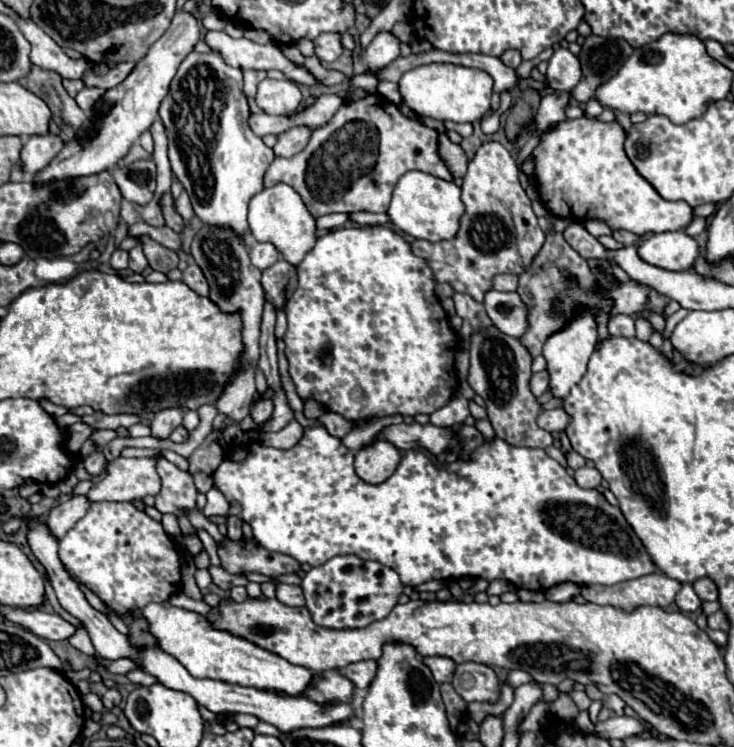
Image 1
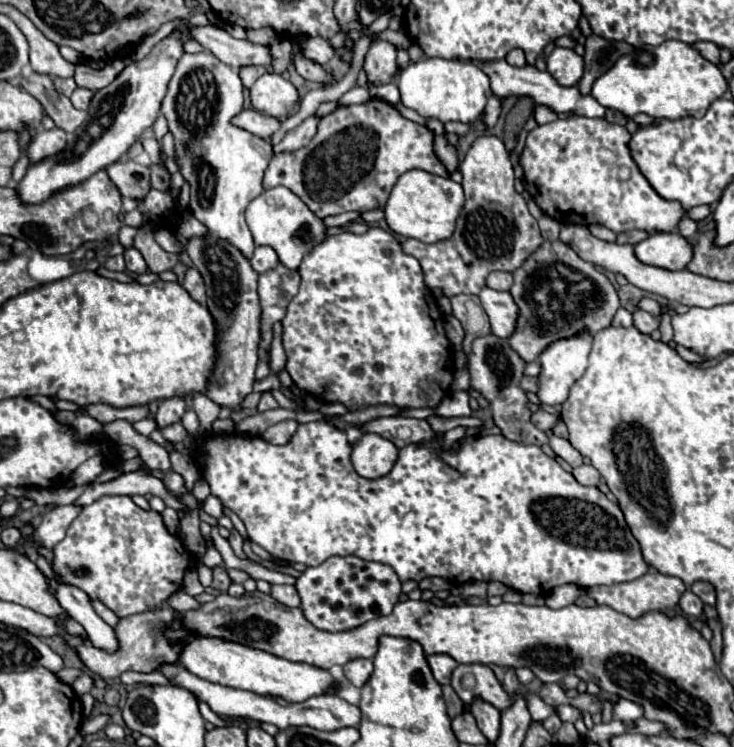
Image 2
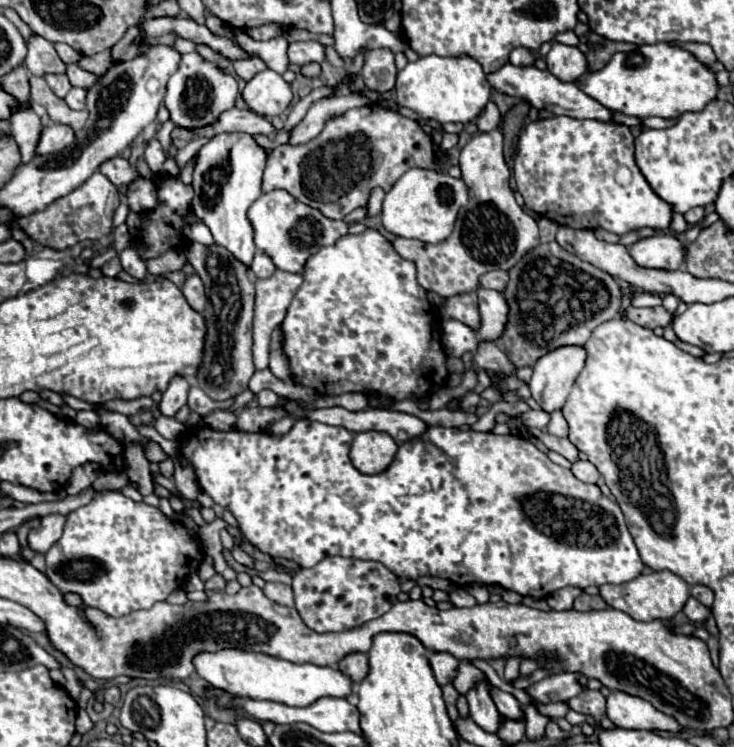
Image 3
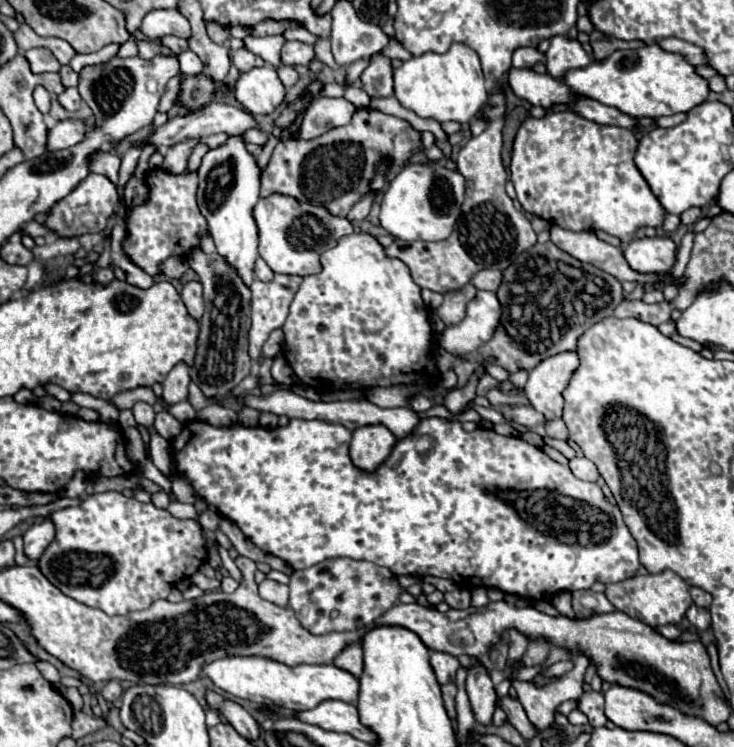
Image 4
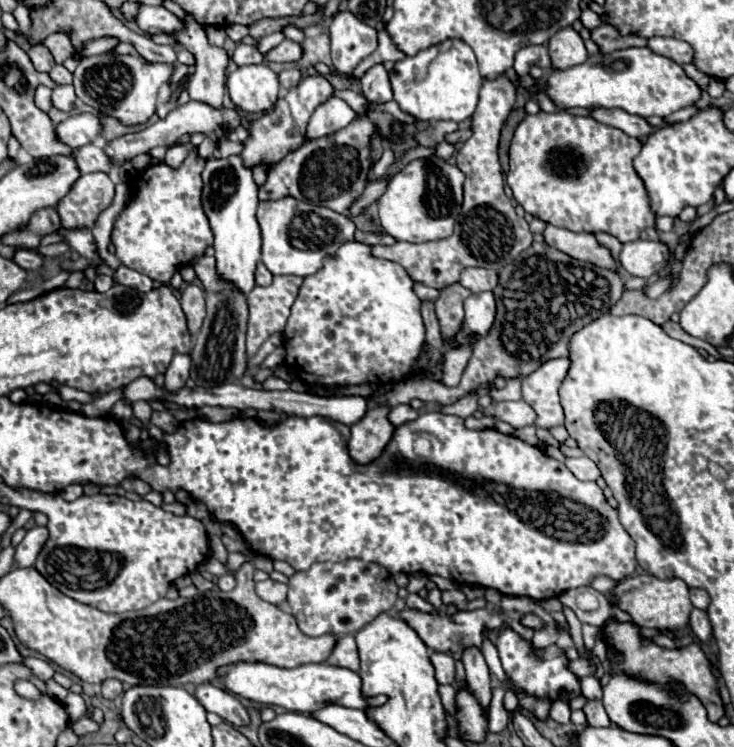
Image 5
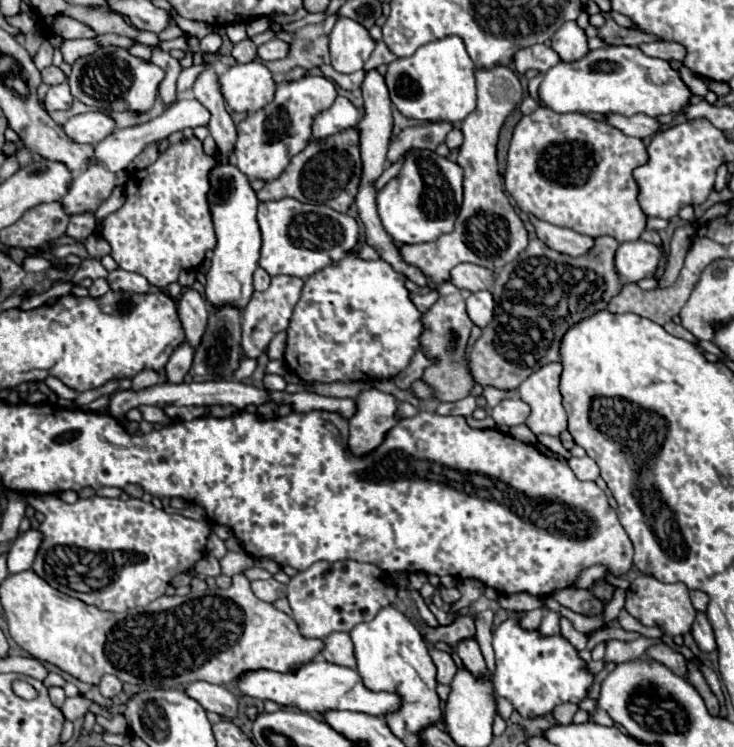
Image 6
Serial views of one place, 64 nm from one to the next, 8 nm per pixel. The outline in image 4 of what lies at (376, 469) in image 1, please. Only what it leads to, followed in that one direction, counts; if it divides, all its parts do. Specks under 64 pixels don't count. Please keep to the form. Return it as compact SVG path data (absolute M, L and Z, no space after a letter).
M384 424L358 426L352 432L350 458L358 468L370 472L378 468L382 460L386 460L394 444L396 444L396 436Z

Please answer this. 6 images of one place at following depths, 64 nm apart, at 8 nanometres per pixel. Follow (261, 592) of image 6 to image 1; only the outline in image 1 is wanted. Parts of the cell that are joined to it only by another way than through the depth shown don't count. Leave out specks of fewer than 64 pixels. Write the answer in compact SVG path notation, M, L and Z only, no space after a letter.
M276 584L276 598L286 606L304 606L302 600L302 588L300 586L288 586L288 584Z

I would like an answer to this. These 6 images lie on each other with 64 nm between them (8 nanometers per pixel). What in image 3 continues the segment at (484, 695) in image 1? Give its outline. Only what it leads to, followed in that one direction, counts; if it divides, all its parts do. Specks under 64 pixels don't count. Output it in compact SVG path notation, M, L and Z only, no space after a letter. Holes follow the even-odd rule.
M460 662L460 666L458 666L458 676L454 678L454 686L456 686L456 690L460 692L460 694L466 694L478 680L484 680L486 676L478 670L478 668L474 668L472 664L468 664L468 662ZM492 686L492 696L494 696L498 712L504 718L508 718L508 720L522 720L524 718L524 708L522 708L522 704L512 694L502 692L500 688Z

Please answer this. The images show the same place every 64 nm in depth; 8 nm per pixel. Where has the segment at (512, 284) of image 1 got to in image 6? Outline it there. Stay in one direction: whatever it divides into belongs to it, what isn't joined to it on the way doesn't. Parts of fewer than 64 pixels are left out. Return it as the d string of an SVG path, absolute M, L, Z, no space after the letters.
M464 262L450 270L450 282L456 288L466 288L470 292L478 292L478 290L488 290L494 284L494 276L484 266Z

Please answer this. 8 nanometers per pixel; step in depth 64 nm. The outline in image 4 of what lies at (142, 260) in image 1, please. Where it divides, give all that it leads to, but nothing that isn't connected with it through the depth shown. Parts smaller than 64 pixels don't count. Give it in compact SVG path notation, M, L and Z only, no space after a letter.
M122 254L120 260L118 260L116 264L124 270L124 274L126 274L126 282L128 282L128 284L132 284L132 286L136 286L136 288L150 288L150 286L154 284L154 278L148 276L146 272L142 272L136 264L132 264L128 256Z

